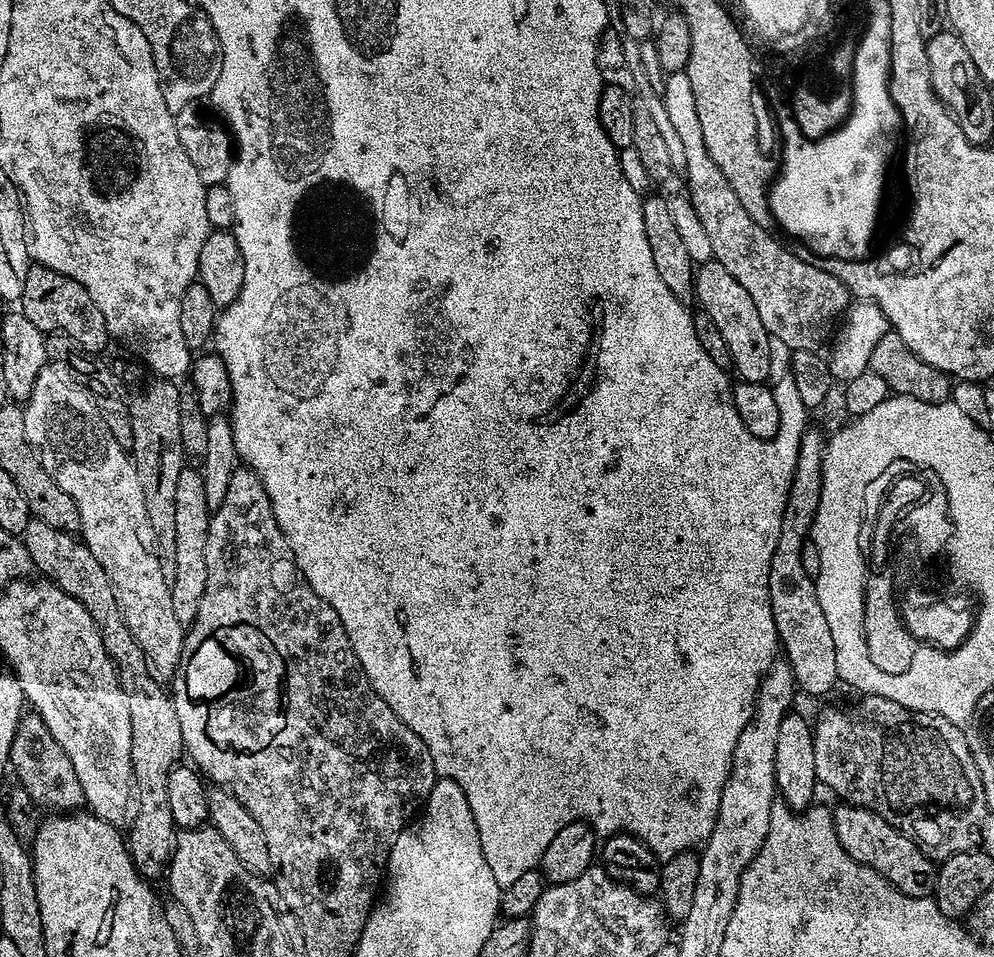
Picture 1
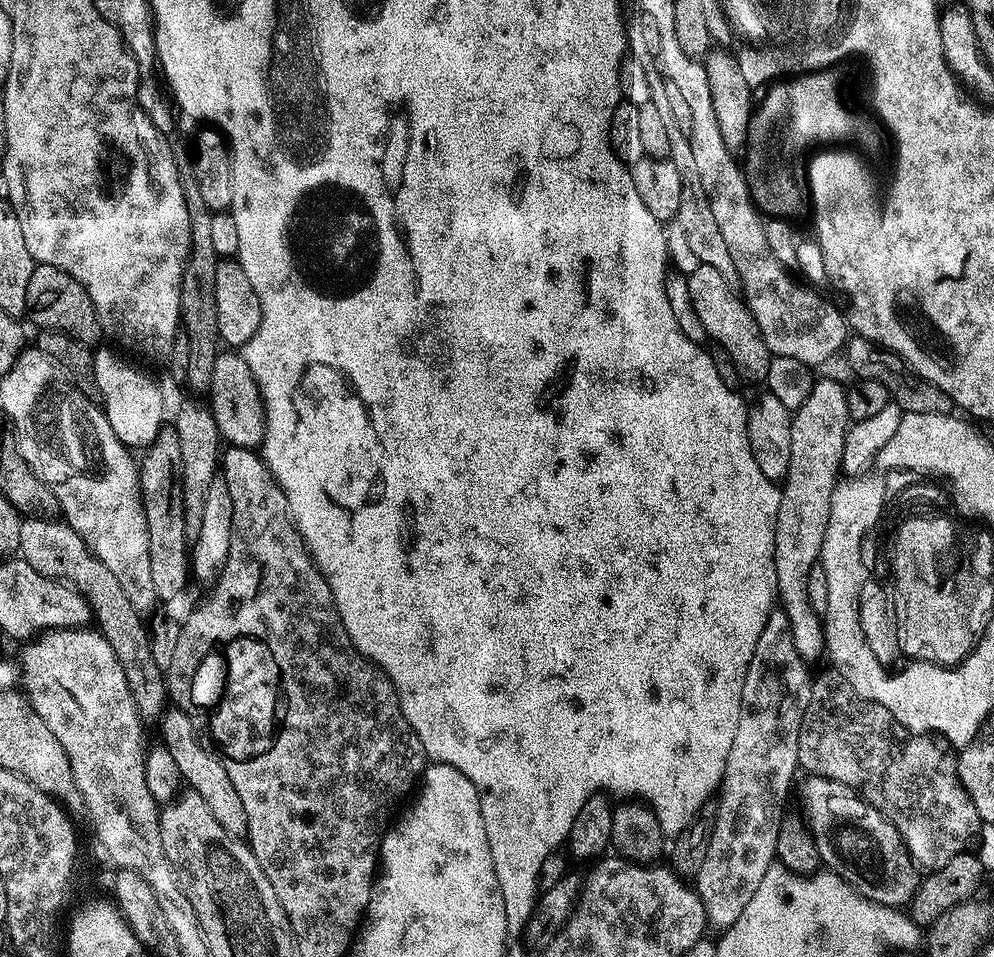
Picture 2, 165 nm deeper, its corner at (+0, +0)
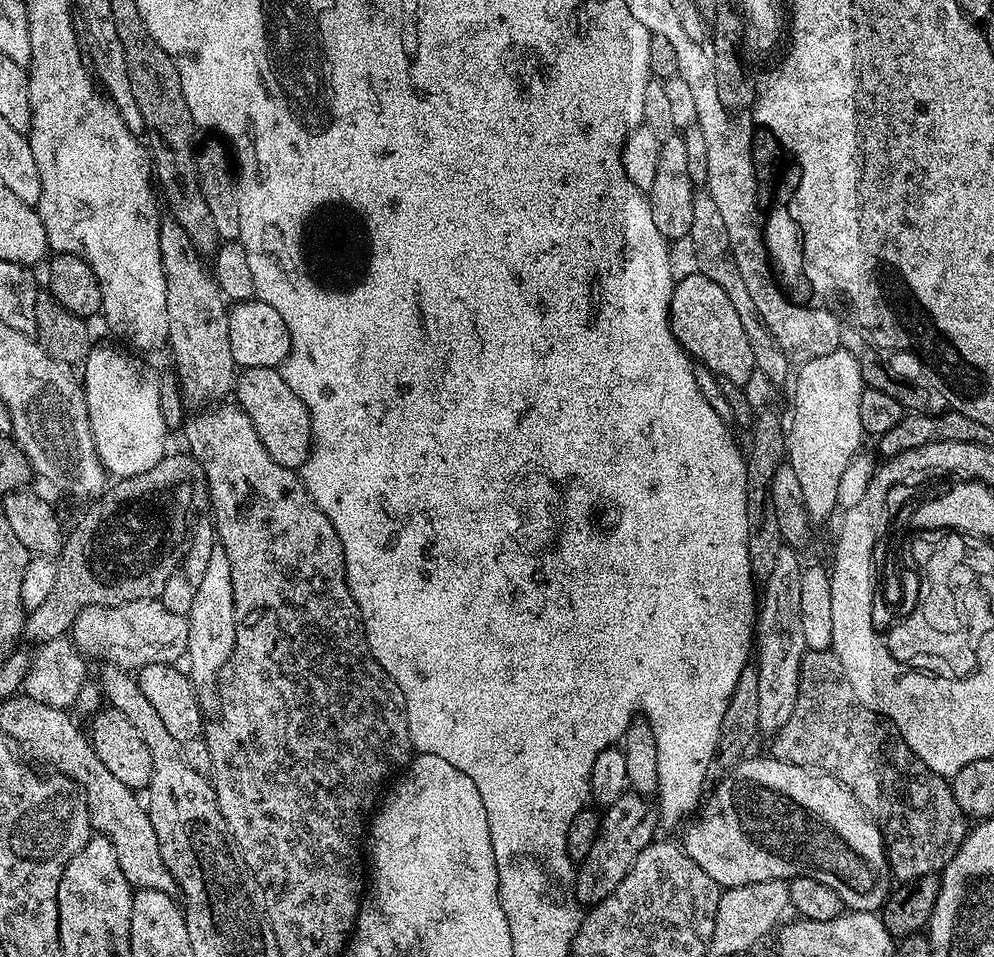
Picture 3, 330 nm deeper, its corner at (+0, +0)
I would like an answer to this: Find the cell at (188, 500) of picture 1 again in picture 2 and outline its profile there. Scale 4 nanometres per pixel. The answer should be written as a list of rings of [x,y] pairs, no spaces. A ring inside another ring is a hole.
[[[188,400],[176,412],[174,427],[182,449],[182,486],[184,487],[184,517],[189,533],[196,533],[202,526],[202,506],[205,489],[217,479],[218,465],[222,459],[222,437],[211,407],[200,400]]]

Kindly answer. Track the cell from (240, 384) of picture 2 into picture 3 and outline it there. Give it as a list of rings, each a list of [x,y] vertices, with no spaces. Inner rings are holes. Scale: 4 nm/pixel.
[[[246,368],[236,377],[234,400],[254,424],[254,430],[266,448],[266,454],[278,462],[278,466],[299,470],[304,467],[312,450],[312,423],[308,408],[286,386],[282,374],[275,368]]]

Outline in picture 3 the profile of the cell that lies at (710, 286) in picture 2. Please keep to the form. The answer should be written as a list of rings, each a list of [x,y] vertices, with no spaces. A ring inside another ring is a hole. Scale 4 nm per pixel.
[[[700,272],[675,281],[668,314],[672,332],[685,352],[705,364],[720,380],[729,380],[742,386],[750,374],[757,371],[749,339],[742,330],[741,319],[726,296],[726,291],[717,282],[712,282]]]

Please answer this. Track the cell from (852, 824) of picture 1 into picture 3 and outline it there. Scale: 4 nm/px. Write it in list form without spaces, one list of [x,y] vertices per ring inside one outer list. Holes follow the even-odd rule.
[[[767,755],[754,756],[741,760],[717,779],[720,781],[712,797],[710,792],[695,817],[697,820],[684,836],[684,853],[698,862],[698,866],[702,866],[702,870],[706,870],[721,889],[767,880],[790,881],[796,876],[805,876],[818,878],[818,882],[830,886],[830,890],[842,898],[845,909],[876,912],[883,908],[888,893],[893,891],[894,877],[888,870],[888,855],[884,853],[880,828],[856,801],[854,794],[850,794],[845,784],[838,783],[832,776],[825,776],[823,772],[794,766]]]

